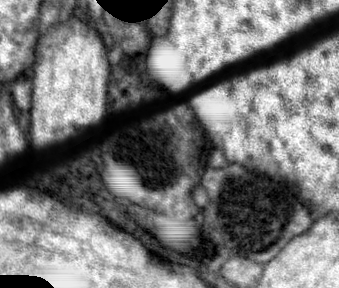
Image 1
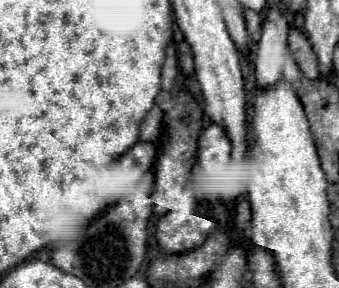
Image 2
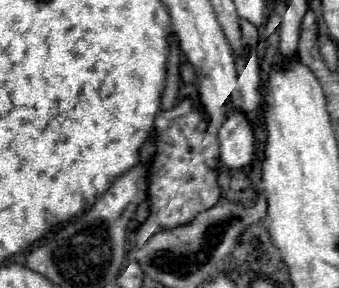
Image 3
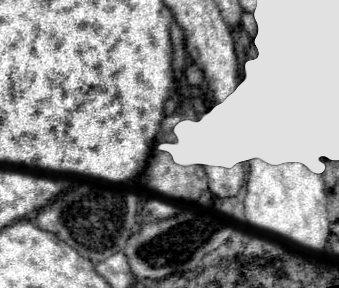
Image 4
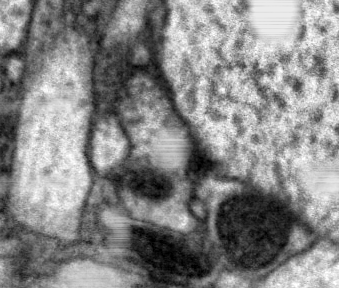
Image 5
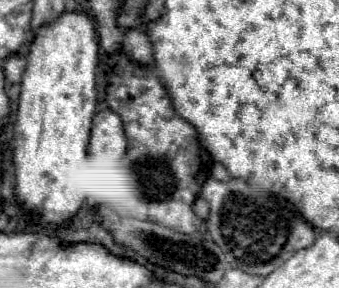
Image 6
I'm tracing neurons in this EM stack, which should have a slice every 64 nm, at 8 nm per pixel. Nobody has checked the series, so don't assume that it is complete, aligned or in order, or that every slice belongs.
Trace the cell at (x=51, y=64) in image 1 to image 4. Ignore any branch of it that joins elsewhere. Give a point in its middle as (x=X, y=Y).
(x=286, y=197)

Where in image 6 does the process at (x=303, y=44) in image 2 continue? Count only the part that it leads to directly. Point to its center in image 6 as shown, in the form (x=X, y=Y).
(x=13, y=68)

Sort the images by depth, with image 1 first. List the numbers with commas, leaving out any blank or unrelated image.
1, 6, 5, 4, 3, 2

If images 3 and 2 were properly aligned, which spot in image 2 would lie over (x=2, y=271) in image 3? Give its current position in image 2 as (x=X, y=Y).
(x=22, y=264)

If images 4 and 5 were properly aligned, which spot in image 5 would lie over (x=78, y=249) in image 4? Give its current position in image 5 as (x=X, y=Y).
(x=265, y=271)

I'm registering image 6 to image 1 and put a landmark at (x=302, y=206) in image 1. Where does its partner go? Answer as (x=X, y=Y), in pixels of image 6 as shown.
(x=307, y=221)

